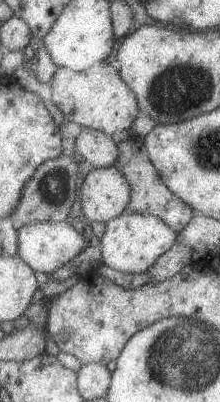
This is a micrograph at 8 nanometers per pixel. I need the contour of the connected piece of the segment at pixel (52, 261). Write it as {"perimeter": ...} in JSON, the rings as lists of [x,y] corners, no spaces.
{"perimeter":[[[38,222],[23,226],[19,231],[19,255],[37,272],[53,274],[70,263],[88,247],[87,239],[76,222]]]}

